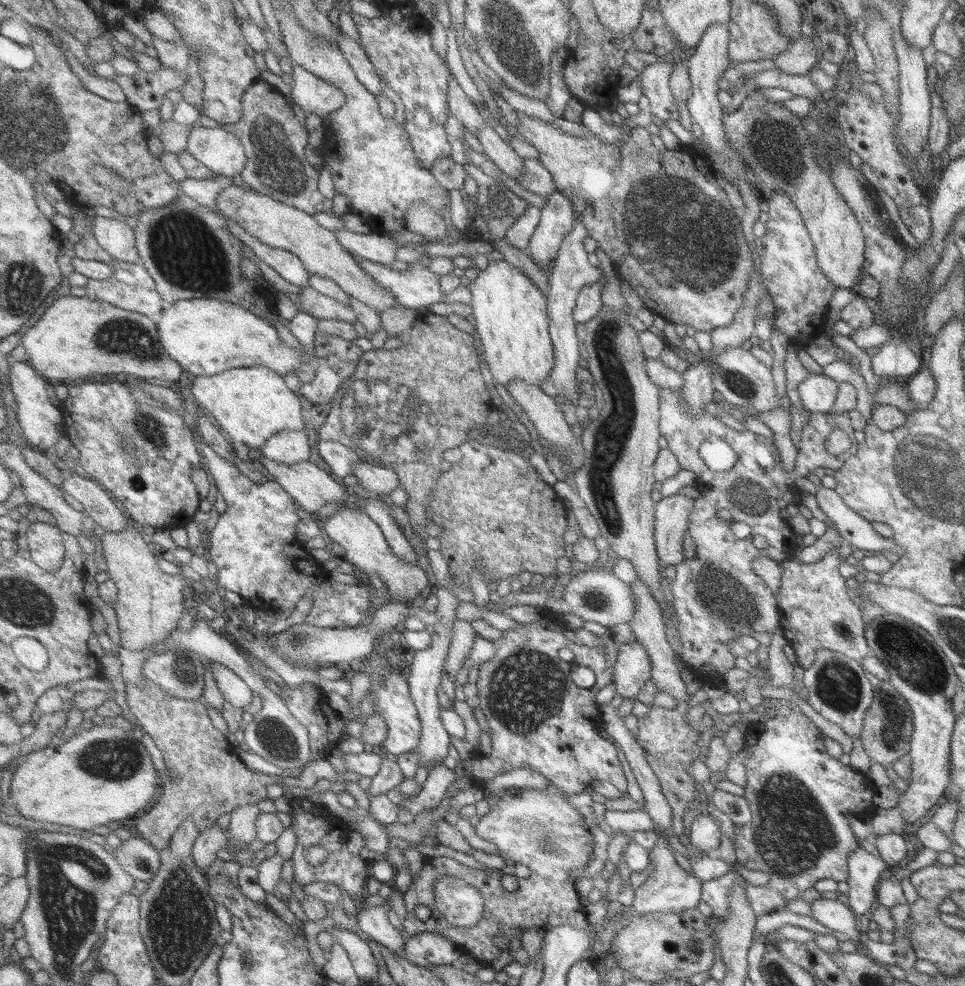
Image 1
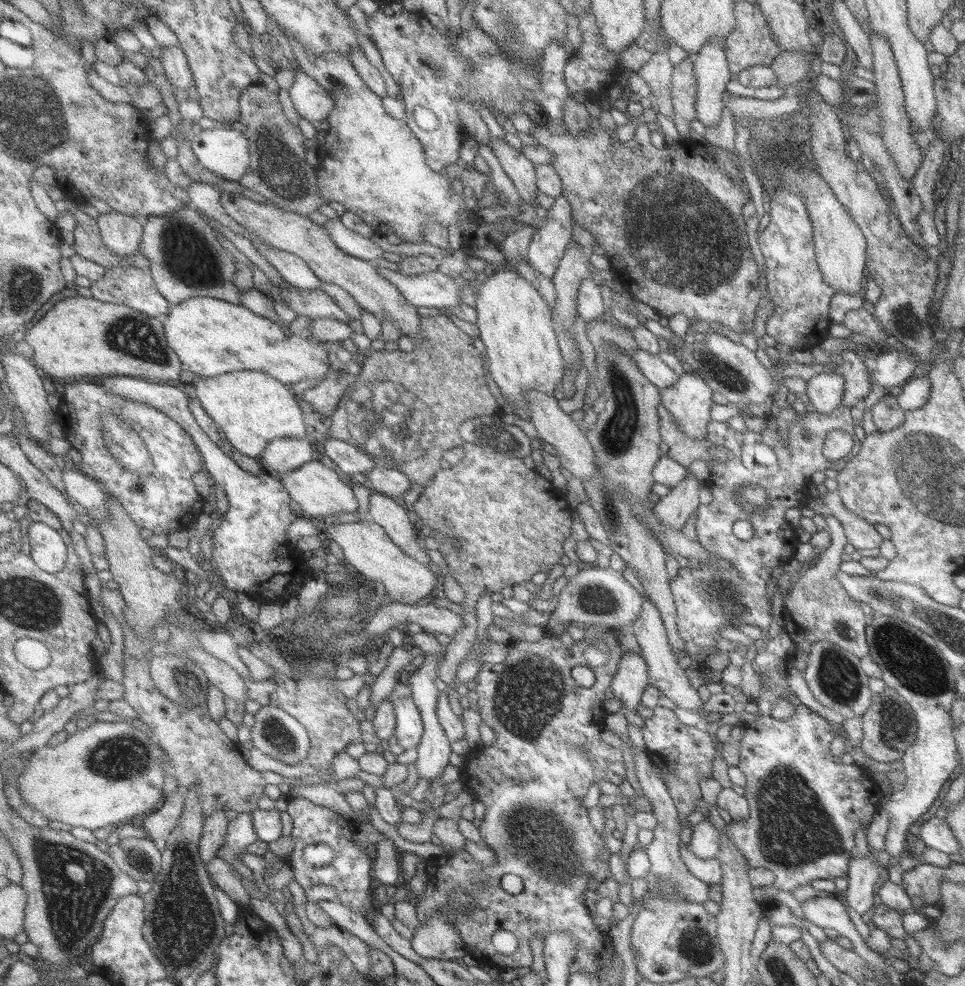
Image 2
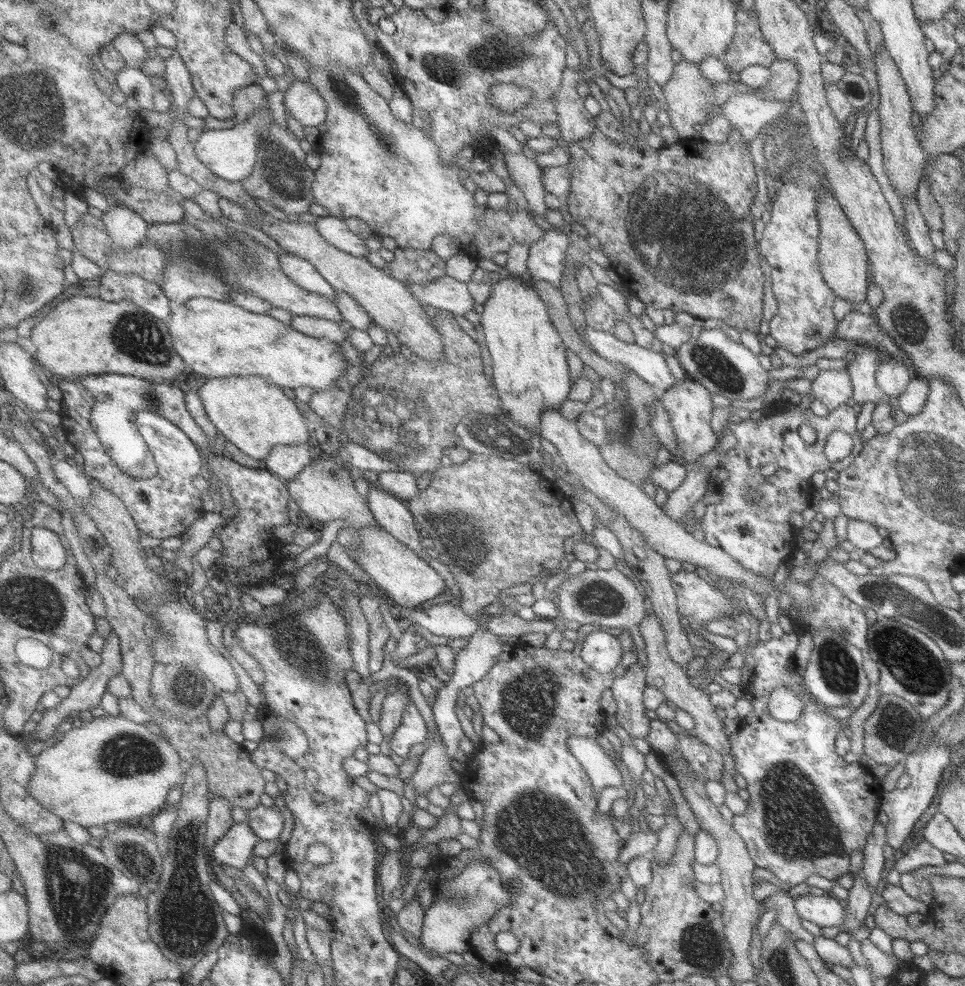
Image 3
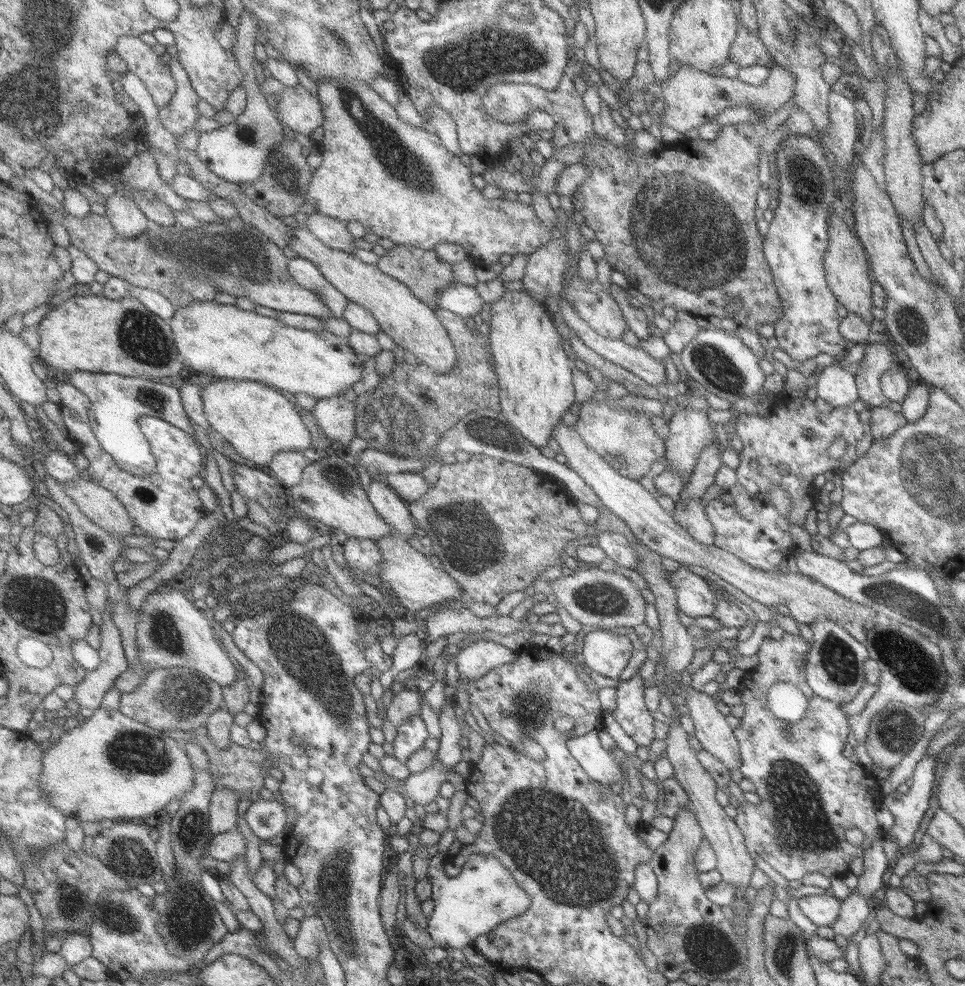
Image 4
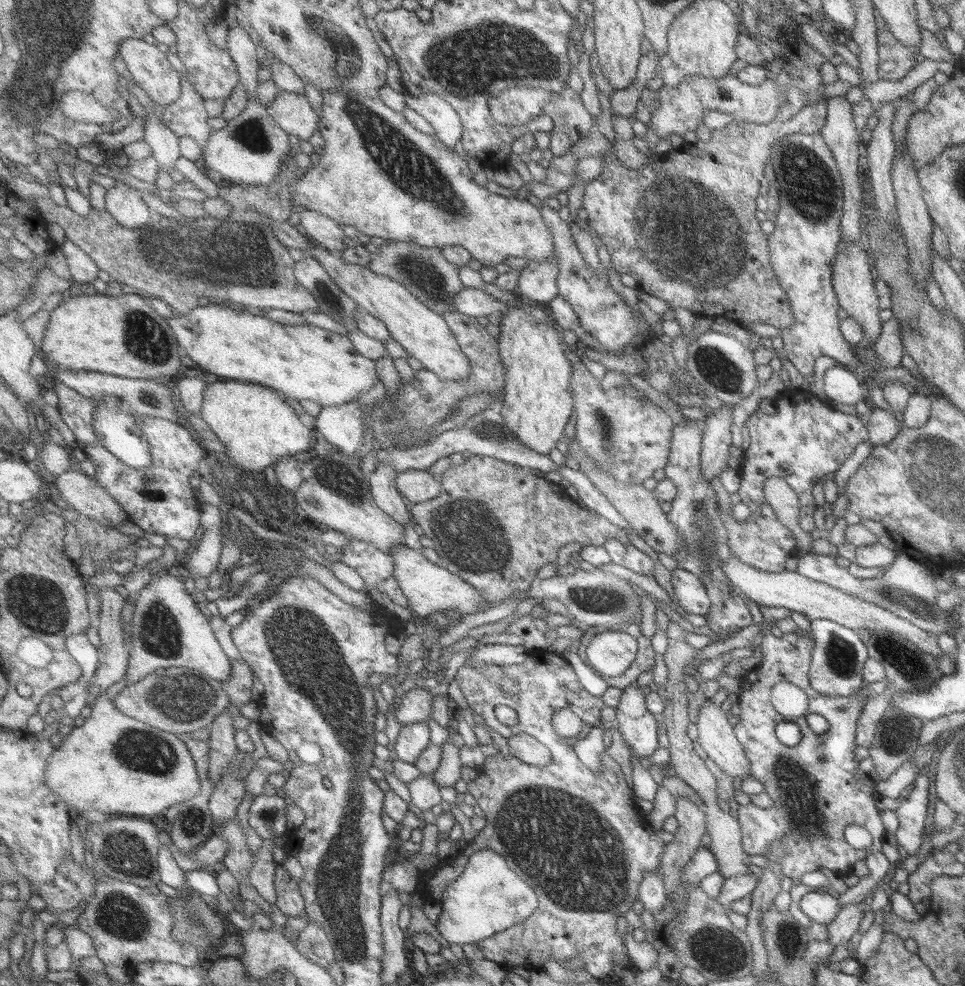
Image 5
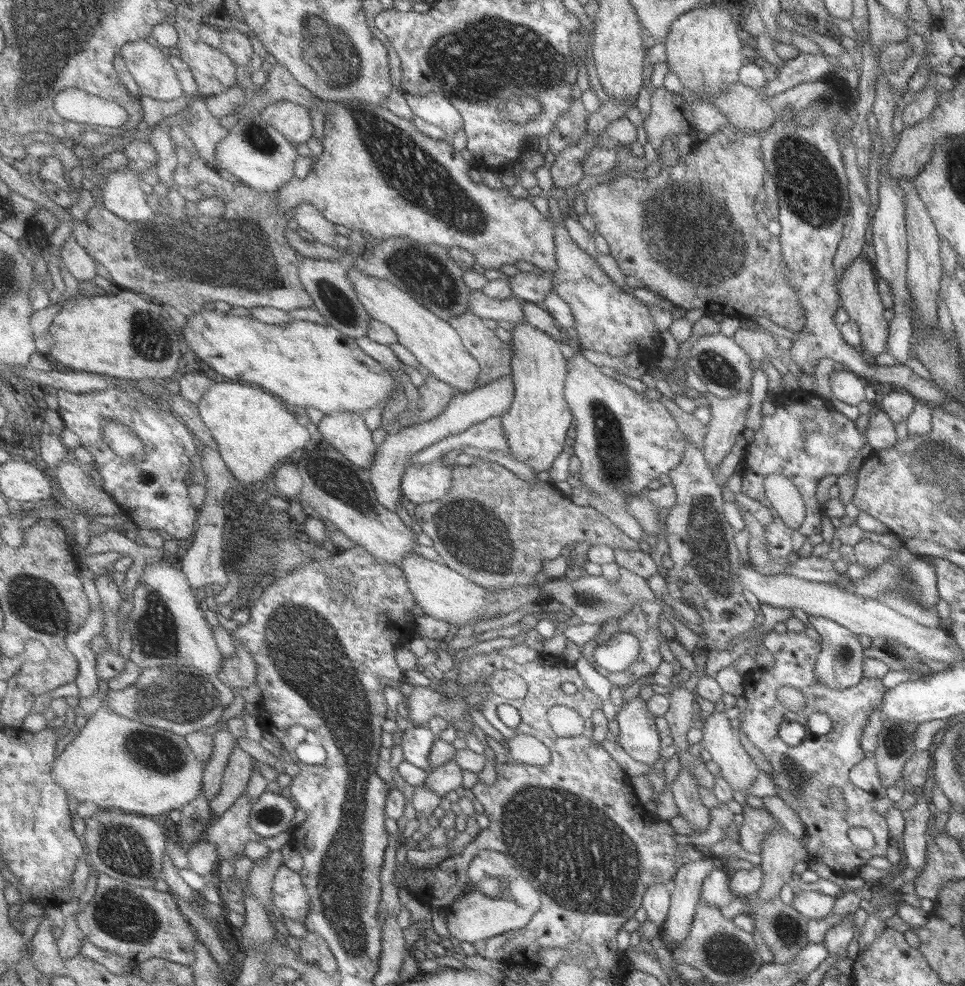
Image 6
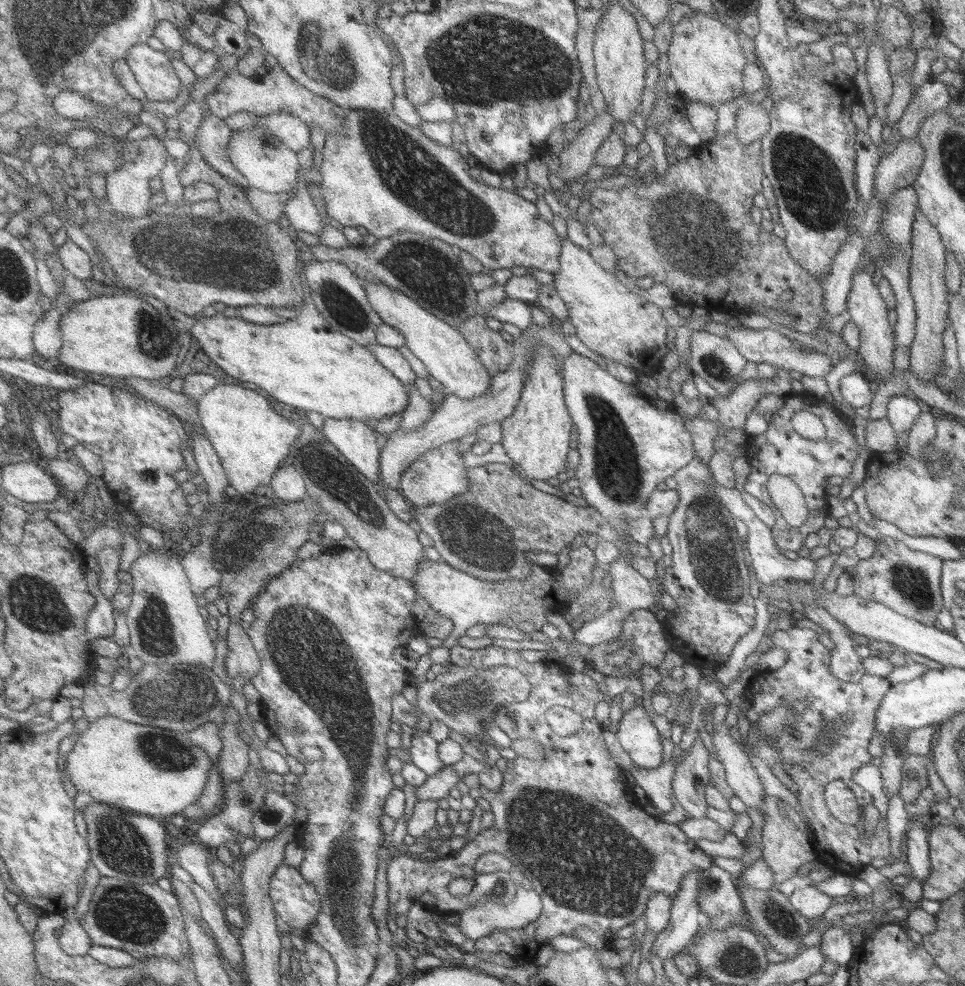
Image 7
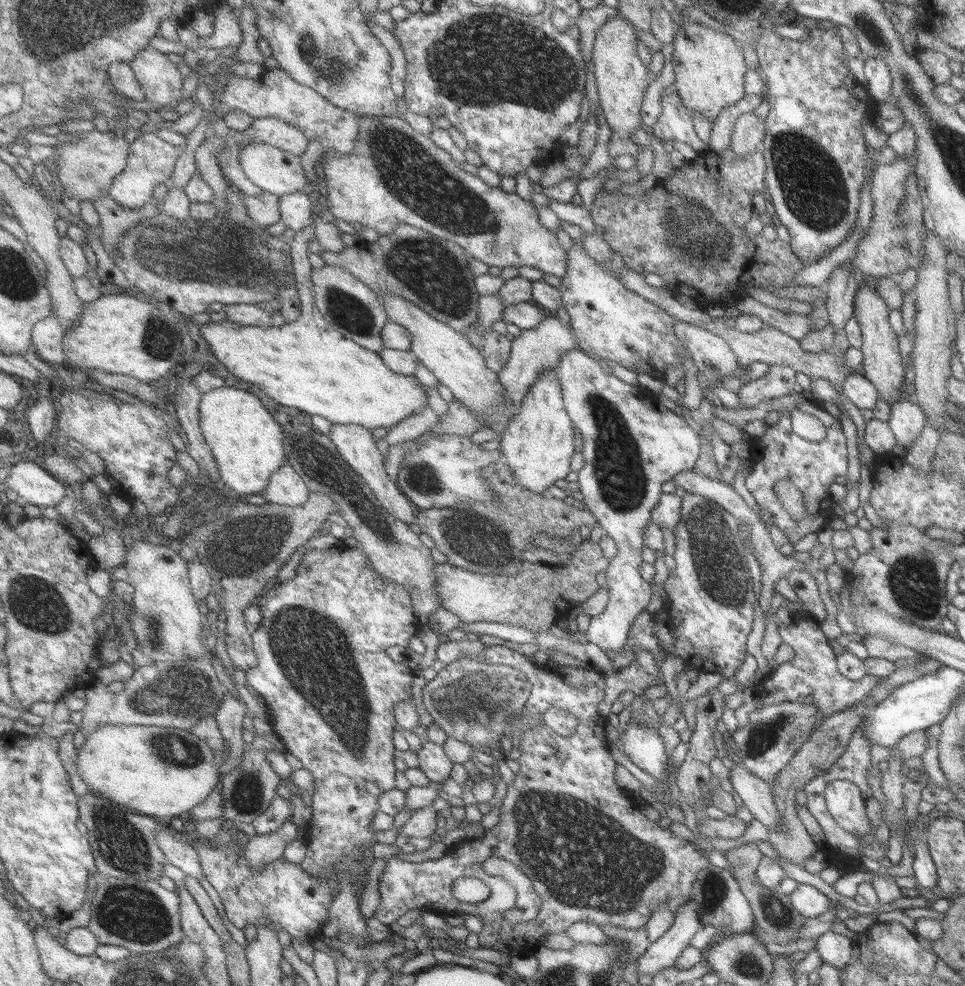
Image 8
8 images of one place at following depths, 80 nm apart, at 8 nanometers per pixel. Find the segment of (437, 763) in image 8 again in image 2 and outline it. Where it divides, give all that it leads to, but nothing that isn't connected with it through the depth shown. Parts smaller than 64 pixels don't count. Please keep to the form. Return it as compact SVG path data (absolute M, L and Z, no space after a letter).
M402 679L395 680L397 684L387 699L395 705L397 726L388 746L390 752L398 755L421 743L424 728L422 712L414 701L412 688Z

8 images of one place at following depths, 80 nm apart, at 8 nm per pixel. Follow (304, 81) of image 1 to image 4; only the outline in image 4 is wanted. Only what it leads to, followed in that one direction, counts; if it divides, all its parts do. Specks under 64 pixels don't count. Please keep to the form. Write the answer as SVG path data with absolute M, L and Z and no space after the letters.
M299 84L286 88L278 100L277 119L295 133L309 138L325 122L318 95L313 96Z

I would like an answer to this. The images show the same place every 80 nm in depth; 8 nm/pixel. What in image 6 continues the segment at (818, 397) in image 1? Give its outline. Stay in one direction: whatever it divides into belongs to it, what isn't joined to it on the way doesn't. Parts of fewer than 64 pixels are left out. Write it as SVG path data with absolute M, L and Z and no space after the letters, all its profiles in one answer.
M847 370L830 375L828 385L831 390L831 399L836 399L843 404L856 407L865 401L863 391L865 381Z

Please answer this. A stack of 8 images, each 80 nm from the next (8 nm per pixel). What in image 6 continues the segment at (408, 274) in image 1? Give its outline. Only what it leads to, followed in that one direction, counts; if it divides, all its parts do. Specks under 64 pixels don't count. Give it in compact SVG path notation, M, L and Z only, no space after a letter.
M481 290L472 291L470 312L496 322L506 320L513 325L526 322L525 312L519 299L513 297L507 300L497 300L483 294Z

